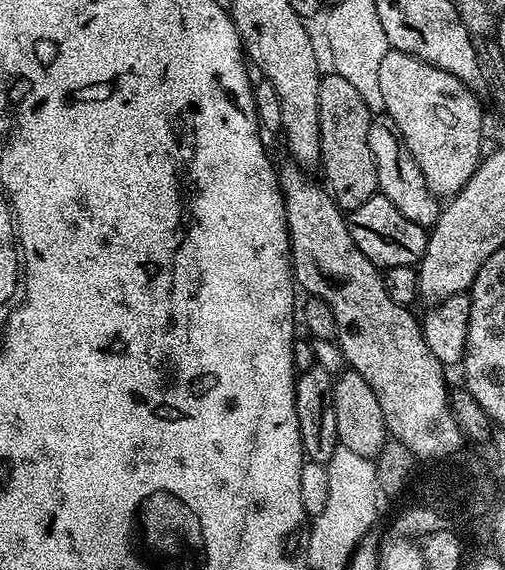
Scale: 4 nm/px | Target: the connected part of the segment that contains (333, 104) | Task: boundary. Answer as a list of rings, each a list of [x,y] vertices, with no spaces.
[[[333,72],[322,74],[320,80],[320,152],[322,160],[320,171],[326,179],[324,185],[334,197],[334,202],[339,210],[349,212],[360,208],[360,204],[372,200],[372,196],[379,193],[378,177],[376,176],[376,160],[372,156],[372,148],[368,148],[368,128],[371,120],[368,104],[364,104],[360,92],[356,92],[353,84],[348,84],[344,76]]]

